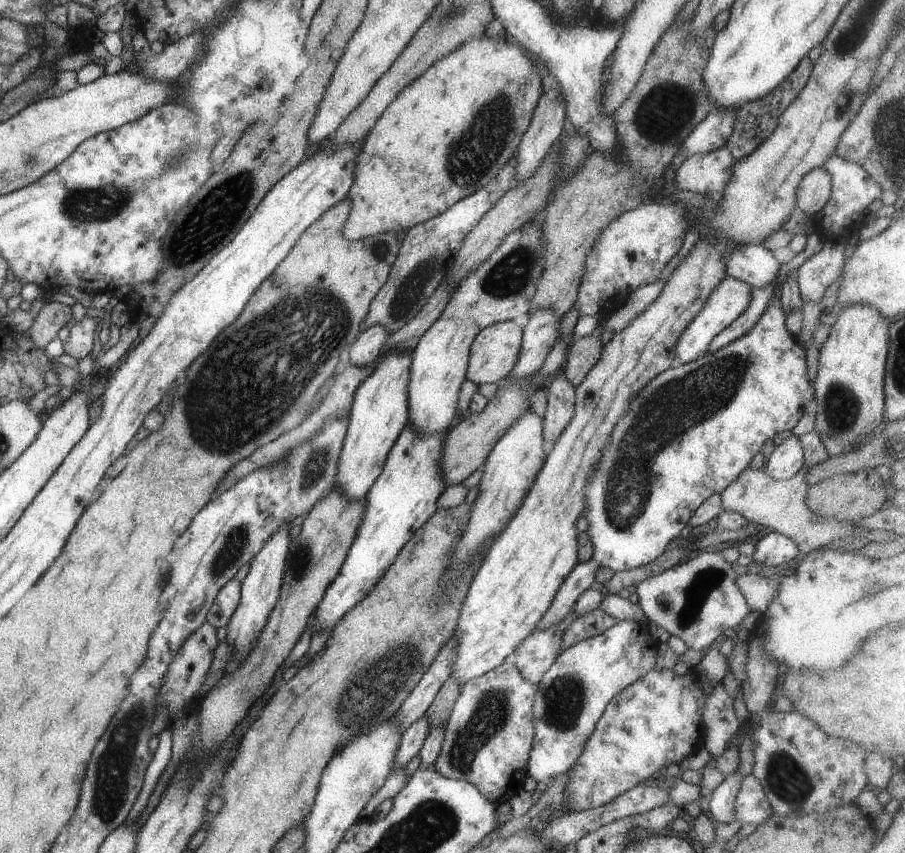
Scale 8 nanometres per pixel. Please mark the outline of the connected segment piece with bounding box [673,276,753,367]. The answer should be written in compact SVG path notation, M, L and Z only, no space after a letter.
M725 277L712 291L705 302L705 307L694 317L694 320L684 329L675 346L676 358L673 366L680 366L693 361L696 357L707 352L707 346L712 339L720 334L733 320L736 320L747 308L751 301L752 289L747 282L734 277Z

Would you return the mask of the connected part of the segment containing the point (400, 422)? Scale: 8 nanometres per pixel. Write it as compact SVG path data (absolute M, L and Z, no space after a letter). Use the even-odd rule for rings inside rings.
M406 349L389 350L378 362L376 368L369 374L356 389L353 396L353 405L349 412L349 427L340 451L339 463L334 489L340 489L341 493L349 499L361 499L367 495L374 481L382 474L385 460L392 450L396 439L409 420L409 376L412 353Z

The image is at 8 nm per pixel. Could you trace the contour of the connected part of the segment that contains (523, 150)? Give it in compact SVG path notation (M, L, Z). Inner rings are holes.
M560 88L540 95L531 123L516 152L518 183L533 175L544 155L563 134L568 123L565 108L565 98Z

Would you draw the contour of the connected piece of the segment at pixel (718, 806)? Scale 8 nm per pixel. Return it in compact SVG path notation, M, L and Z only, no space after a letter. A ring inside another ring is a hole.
M736 772L728 773L724 782L710 793L708 808L713 821L728 824L735 820L735 800L743 778Z

